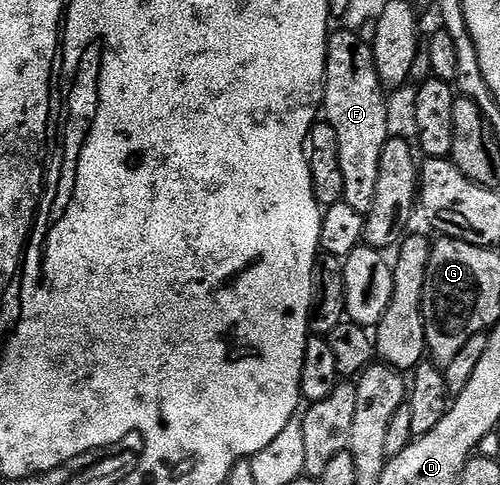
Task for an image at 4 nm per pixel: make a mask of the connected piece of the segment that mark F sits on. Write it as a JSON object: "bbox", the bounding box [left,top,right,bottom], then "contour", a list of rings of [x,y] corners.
{"bbox":[324,30,391,214],"contour":[[[349,30],[330,33],[325,57],[324,121],[335,128],[339,136],[339,168],[343,168],[343,192],[345,202],[355,212],[369,214],[375,204],[375,184],[379,180],[379,156],[383,144],[391,136],[389,130],[389,106],[385,103],[387,91],[381,85],[373,48],[357,34]]]}

